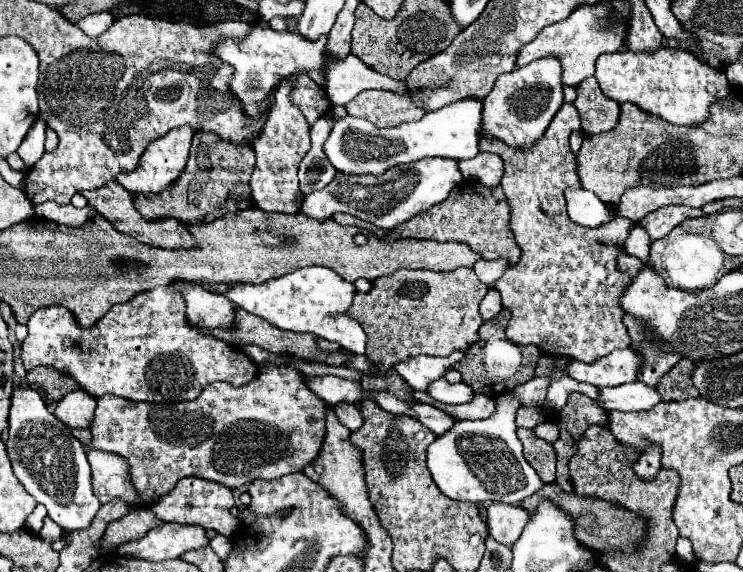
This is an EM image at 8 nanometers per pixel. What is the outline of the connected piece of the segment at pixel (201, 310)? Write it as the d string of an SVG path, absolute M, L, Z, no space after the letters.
M174 280L172 286L186 302L186 318L190 324L208 328L230 328L234 324L236 306L228 298L186 280Z

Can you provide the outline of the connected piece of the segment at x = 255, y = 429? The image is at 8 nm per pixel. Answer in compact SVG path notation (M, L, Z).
M266 360L258 368L262 374L250 384L236 388L228 382L212 382L192 402L156 404L124 400L120 396L102 396L96 400L98 408L90 426L92 448L114 452L128 460L132 482L144 506L152 506L164 494L164 484L176 484L184 476L198 476L228 488L240 488L258 478L276 480L292 472L302 472L304 466L318 456L320 444L324 442L328 404L312 394L304 384L306 376L296 366L272 364Z

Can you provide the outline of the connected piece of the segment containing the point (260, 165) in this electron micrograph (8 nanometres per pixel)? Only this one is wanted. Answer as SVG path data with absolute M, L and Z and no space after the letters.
M284 80L284 84L278 86L276 96L274 96L274 106L270 108L270 116L262 128L260 138L254 142L254 152L256 152L256 168L252 172L252 180L250 180L250 188L252 188L252 198L254 204L258 208L262 208L264 212L284 212L284 214L296 214L298 206L296 206L296 194L298 194L298 164L300 160L306 156L306 152L310 150L310 136L308 136L308 122L306 118L300 114L300 110L290 102L288 94L290 94L292 86Z

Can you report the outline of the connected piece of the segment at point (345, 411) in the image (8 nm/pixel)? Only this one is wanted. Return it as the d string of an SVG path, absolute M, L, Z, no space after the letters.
M336 404L336 408L332 408L332 410L336 412L340 424L344 424L350 432L360 428L362 422L364 422L364 418L362 418L362 414L360 414L356 404Z

